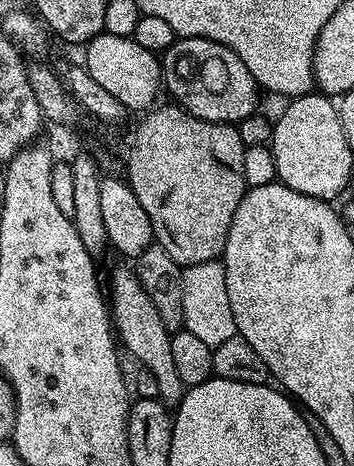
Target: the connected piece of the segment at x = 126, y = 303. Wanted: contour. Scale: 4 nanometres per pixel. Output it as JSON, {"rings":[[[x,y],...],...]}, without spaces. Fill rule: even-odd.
{"rings":[[[132,266],[117,267],[107,283],[107,299],[111,304],[111,322],[118,340],[141,362],[144,370],[154,375],[159,385],[157,398],[170,409],[176,409],[187,390],[185,383],[179,381],[179,373],[175,370],[175,360],[171,354],[171,332],[163,325],[163,317],[159,317],[159,309],[155,309],[155,301],[147,297],[147,289],[137,280],[136,270]]]}

